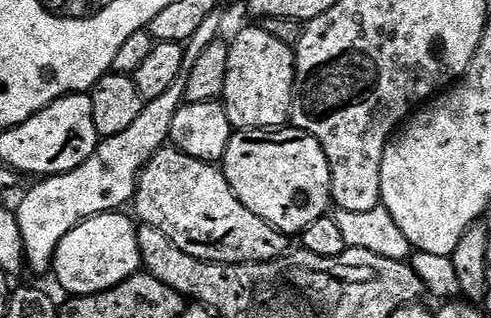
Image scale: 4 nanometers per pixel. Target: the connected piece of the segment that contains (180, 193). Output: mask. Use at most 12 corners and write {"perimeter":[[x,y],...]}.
{"perimeter":[[149,159],[134,216],[185,255],[275,261],[288,234],[253,215],[218,164]]}

